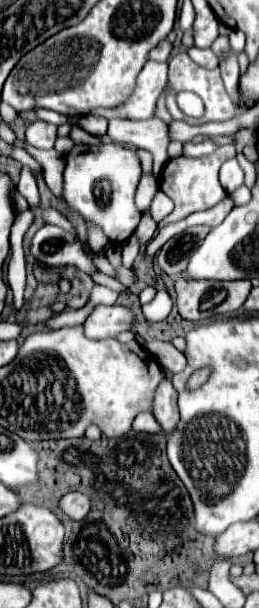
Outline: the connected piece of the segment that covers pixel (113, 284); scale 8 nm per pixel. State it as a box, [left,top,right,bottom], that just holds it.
[92,272,126,292]

